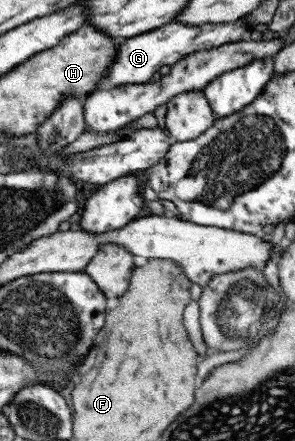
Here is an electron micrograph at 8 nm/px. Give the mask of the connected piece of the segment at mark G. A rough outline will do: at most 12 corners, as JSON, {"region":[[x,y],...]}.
{"region":[[245,17],[172,23],[120,41],[98,89],[144,84],[163,65],[245,39]]}

